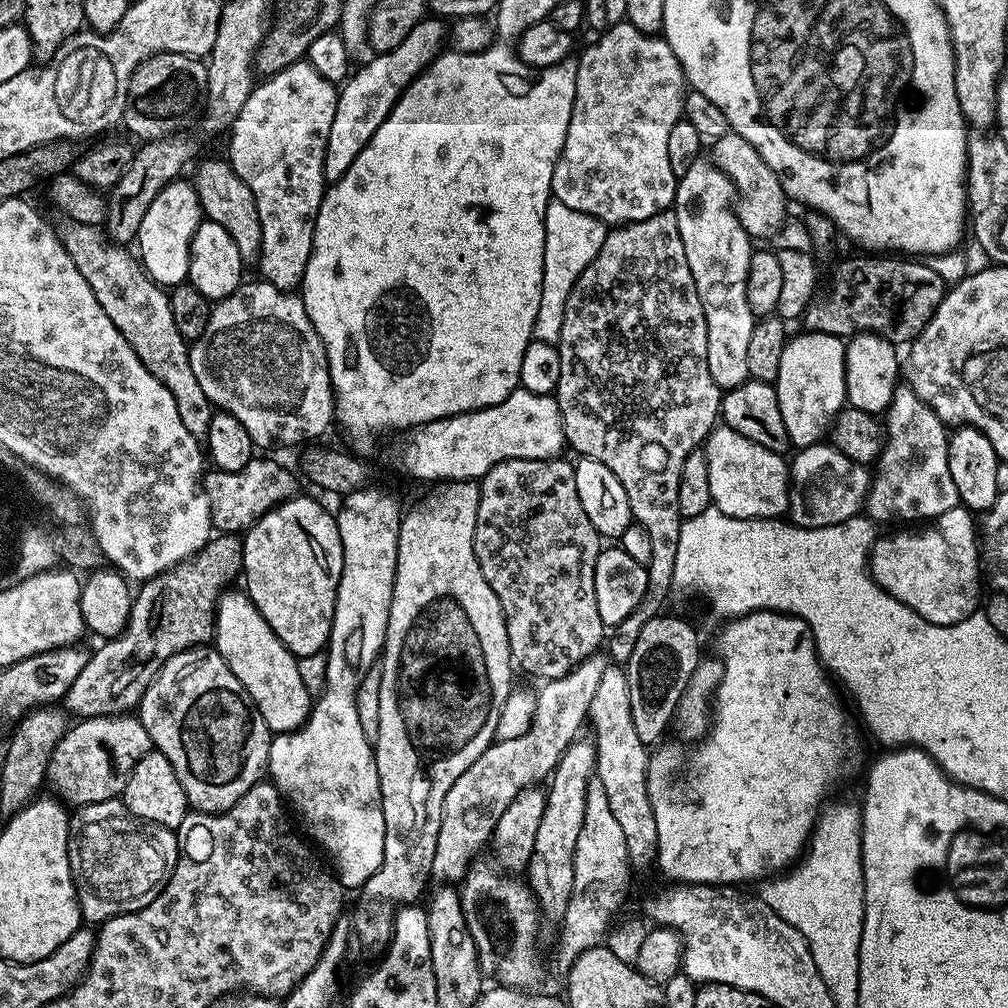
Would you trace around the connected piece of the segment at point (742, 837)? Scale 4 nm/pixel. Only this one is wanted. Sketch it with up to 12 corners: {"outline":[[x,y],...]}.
{"outline":[[729,620],[707,735],[648,762],[655,867],[792,867],[848,756],[810,626]]}

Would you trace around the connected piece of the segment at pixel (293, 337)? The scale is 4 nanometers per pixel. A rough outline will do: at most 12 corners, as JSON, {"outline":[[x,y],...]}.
{"outline":[[263,278],[188,349],[257,449],[333,427],[303,295]]}

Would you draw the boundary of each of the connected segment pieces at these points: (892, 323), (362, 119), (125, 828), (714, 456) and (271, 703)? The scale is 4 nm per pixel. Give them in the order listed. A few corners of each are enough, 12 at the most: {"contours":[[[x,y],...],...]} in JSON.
{"contours":[[[852,256],[803,327],[911,345],[944,297],[931,263]],[[443,19],[344,81],[324,151],[337,184],[397,98],[436,59]],[[123,799],[79,805],[68,857],[81,917],[150,906],[173,829]],[[738,430],[702,447],[712,507],[730,518],[788,512],[790,464]],[[243,590],[216,602],[214,650],[274,734],[314,703],[297,657]]]}

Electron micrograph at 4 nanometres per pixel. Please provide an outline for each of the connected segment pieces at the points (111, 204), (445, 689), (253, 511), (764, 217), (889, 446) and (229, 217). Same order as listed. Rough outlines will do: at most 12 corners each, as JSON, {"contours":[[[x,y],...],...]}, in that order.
{"contours":[[[188,134],[141,143],[107,193],[106,231],[131,245],[150,202],[196,152]],[[480,485],[400,517],[374,738],[386,846],[350,928],[392,939],[450,786],[514,691]],[[253,458],[205,471],[213,529],[243,533],[297,495],[295,471]],[[734,131],[712,163],[736,188],[748,235],[779,237],[790,216],[780,176]],[[906,382],[868,485],[877,525],[960,504],[949,429]],[[227,159],[204,160],[194,177],[201,213],[260,259],[262,222],[250,186]]]}

